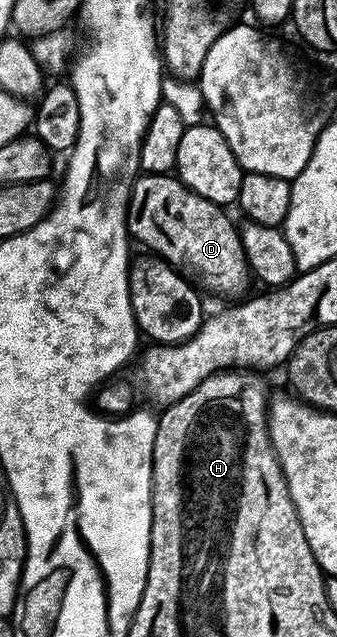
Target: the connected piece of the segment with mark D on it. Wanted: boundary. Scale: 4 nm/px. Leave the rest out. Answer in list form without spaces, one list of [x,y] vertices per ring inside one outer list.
[[[145,173],[134,180],[129,196],[129,214],[125,216],[125,223],[134,242],[142,241],[149,248],[146,250],[150,254],[160,257],[162,261],[168,261],[182,274],[190,278],[198,277],[202,290],[210,289],[221,297],[233,297],[248,287],[249,281],[251,282],[251,270],[243,251],[241,230],[236,224],[233,226],[232,219],[225,213],[228,212],[222,206],[211,203],[209,199],[203,199],[201,195],[195,195],[195,191],[188,189],[180,177],[169,173]]]

